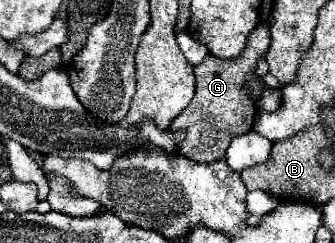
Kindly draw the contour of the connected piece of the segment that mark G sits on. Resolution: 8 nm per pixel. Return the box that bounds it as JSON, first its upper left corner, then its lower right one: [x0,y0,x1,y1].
[170,23,268,163]

